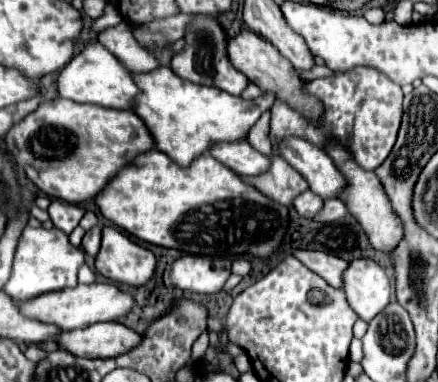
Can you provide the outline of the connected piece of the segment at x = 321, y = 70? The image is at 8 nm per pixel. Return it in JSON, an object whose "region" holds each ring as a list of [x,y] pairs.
{"region":[[[315,56],[314,60],[315,66],[310,71],[297,71],[303,81],[310,82],[314,79],[328,77],[334,74],[334,72],[325,65],[321,58]]]}

